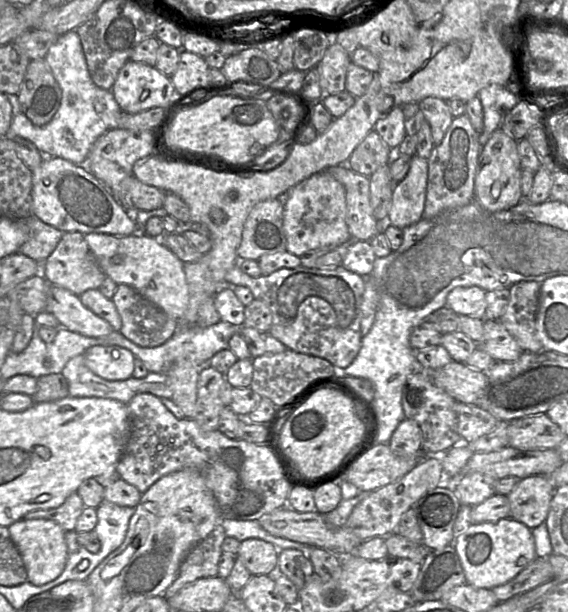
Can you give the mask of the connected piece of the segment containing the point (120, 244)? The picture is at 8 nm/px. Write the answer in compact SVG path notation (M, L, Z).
M140 230L129 236L88 233L84 238L104 274L117 285L132 287L175 320L183 318L189 303L184 263L160 239L140 233Z

